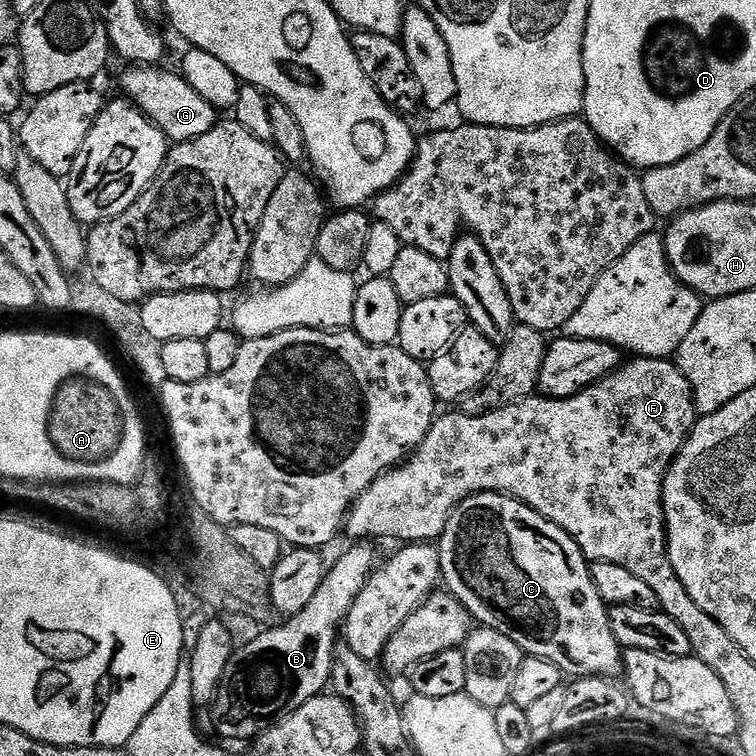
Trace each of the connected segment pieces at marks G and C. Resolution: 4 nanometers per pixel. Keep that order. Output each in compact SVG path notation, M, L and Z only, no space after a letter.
M132 66L124 76L123 95L137 108L144 111L152 123L160 127L169 141L181 144L194 138L202 138L206 130L218 123L218 110L186 83L183 75L163 72L160 66Z
M479 492L477 496L466 498L452 511L452 517L446 522L438 541L440 549L440 574L442 584L451 592L462 607L468 611L469 616L477 625L498 630L498 634L506 634L510 642L514 642L529 656L546 658L560 667L561 672L572 678L582 676L606 676L616 678L624 670L624 653L618 641L614 638L614 630L610 630L610 618L608 617L609 605L604 603L602 594L598 594L598 586L594 586L594 578L590 561L584 557L578 542L562 526L550 522L542 514L538 514L530 506L526 506L521 500L515 500L512 496L504 496L501 492Z

